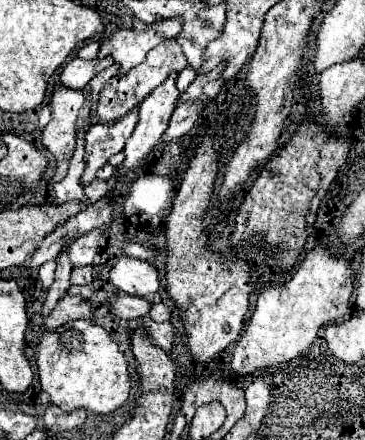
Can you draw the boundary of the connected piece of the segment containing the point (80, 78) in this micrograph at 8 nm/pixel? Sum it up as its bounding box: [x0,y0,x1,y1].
[57,59,111,89]

